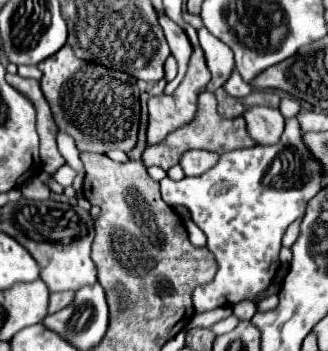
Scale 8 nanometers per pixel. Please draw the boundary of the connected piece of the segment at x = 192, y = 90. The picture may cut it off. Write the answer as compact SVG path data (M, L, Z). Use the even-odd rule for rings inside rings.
M195 47L193 55L191 55L191 63L187 69L187 75L183 77L181 85L175 89L173 95L159 95L159 97L151 97L149 99L149 129L147 129L147 145L159 143L165 139L165 135L169 131L179 129L181 125L187 125L187 121L193 121L193 117L197 115L197 97L199 91L209 83L209 69L205 65L205 57L203 51L199 47Z

